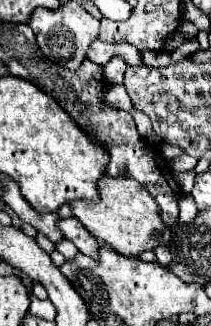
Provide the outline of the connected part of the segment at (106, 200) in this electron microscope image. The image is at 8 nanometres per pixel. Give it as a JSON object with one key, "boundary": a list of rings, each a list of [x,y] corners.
{"boundary":[[[103,175],[97,181],[99,201],[69,201],[73,217],[95,235],[103,245],[125,257],[137,257],[141,251],[151,251],[157,245],[169,245],[173,231],[163,225],[155,199],[131,177],[109,177]]]}

